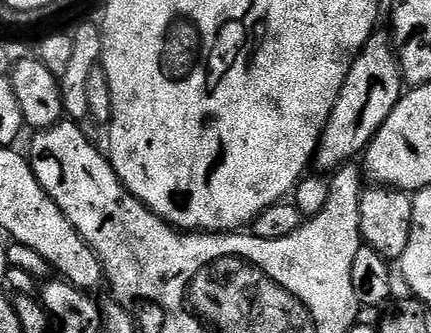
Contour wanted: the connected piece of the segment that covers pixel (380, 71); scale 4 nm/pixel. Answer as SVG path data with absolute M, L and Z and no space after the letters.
M375 31L368 43L364 43L360 55L354 60L344 79L344 87L336 99L336 107L332 107L332 115L318 141L316 165L322 169L337 171L361 158L369 147L370 140L380 131L384 119L392 115L403 92L402 68L398 66L398 54L391 34Z

